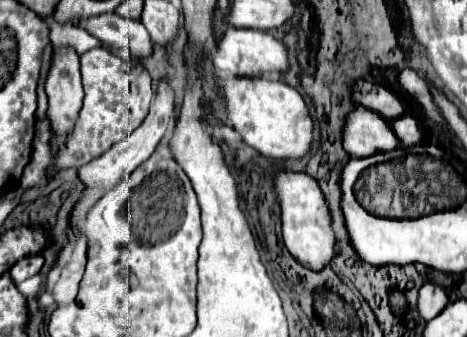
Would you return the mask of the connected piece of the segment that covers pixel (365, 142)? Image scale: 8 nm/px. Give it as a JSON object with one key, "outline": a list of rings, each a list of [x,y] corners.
{"outline":[[[358,108],[346,120],[344,150],[354,158],[396,150],[398,142],[390,124],[392,120],[384,118],[382,114],[376,114],[368,108]]]}

